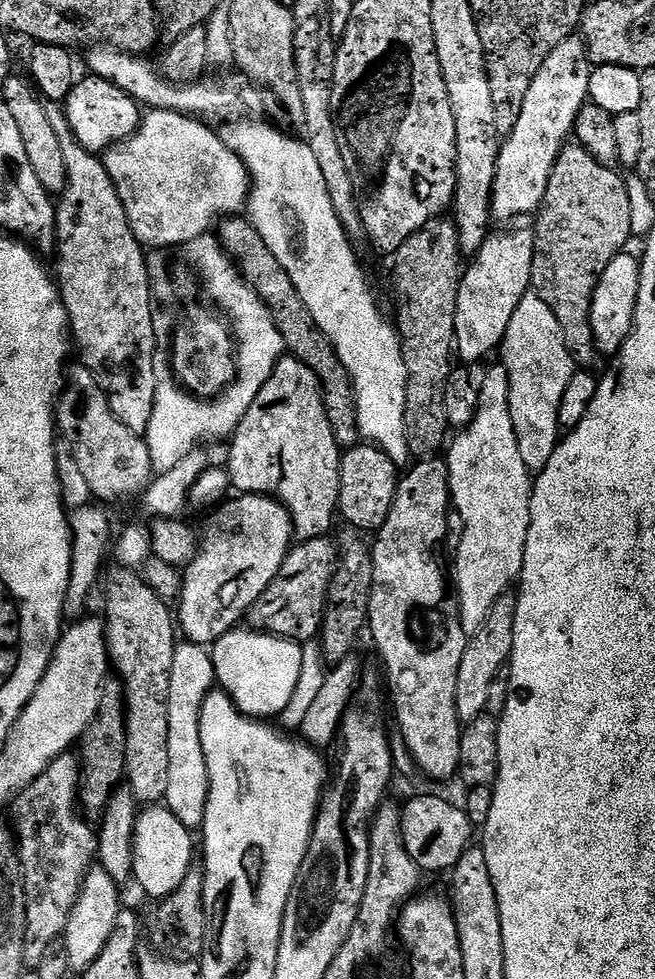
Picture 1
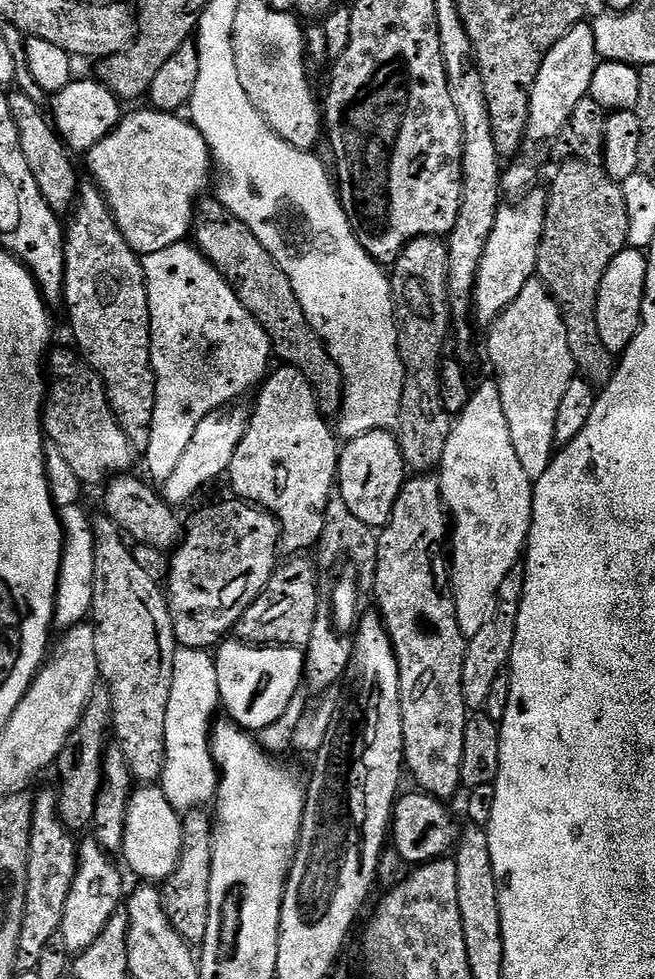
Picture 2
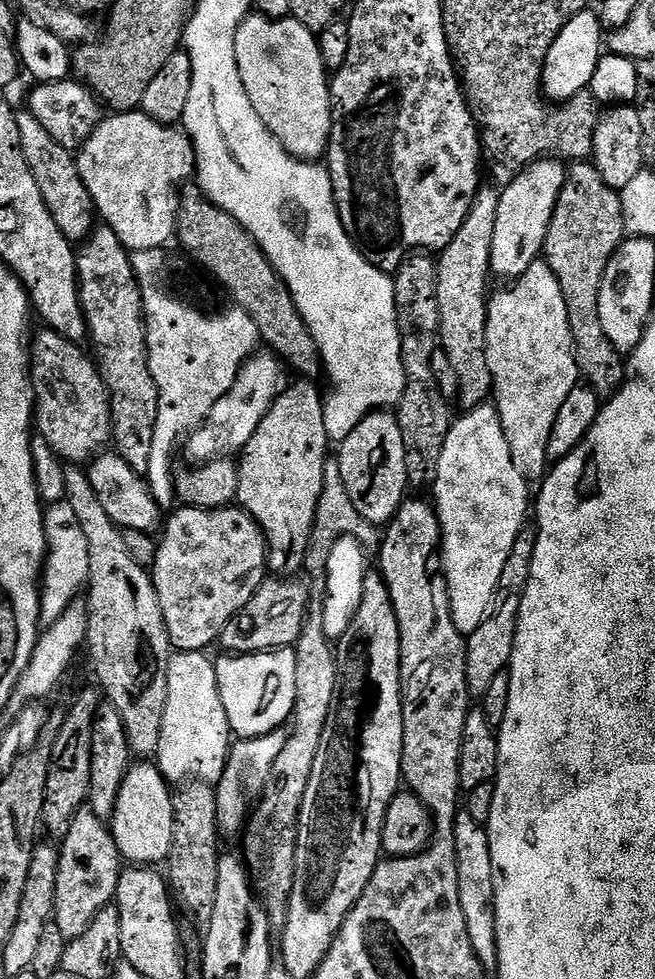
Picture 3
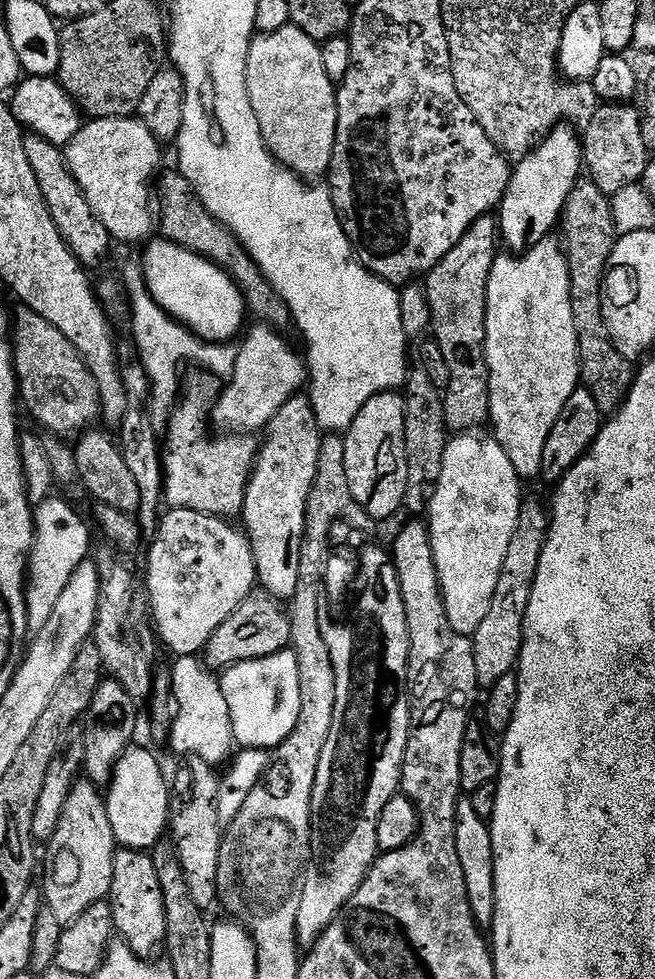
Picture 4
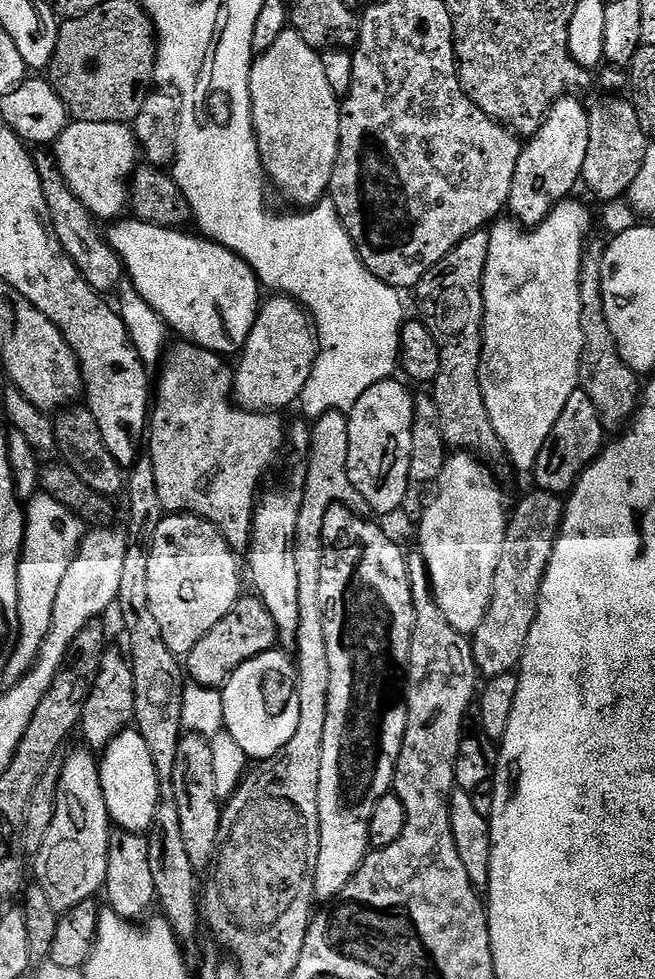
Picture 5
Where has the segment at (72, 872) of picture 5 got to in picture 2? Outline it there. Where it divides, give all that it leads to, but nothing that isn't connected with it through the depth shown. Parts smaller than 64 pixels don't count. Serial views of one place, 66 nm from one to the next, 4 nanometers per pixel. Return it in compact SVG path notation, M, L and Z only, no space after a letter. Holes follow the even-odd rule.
M95 838L79 845L76 854L76 873L70 886L70 894L66 898L66 910L62 914L58 935L66 942L69 952L79 954L106 930L106 922L110 922L117 908L121 907L126 896L124 880L116 869L113 857Z

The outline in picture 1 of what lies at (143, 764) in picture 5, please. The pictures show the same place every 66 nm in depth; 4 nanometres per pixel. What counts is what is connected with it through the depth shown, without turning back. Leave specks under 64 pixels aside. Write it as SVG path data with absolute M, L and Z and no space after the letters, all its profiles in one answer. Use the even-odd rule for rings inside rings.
M148 806L137 815L136 829L134 830L134 862L132 863L132 875L135 883L140 883L140 888L148 896L153 896L153 901L159 902L165 896L174 894L174 890L182 884L182 878L194 866L192 860L192 836L193 833L174 816L171 810L165 806Z

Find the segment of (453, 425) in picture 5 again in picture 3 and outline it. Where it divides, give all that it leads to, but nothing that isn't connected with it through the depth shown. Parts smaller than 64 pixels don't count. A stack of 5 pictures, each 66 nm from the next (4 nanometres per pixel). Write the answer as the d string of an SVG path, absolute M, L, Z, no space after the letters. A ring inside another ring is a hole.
M488 186L481 187L480 193L476 195L474 198L474 202L472 203L472 209L470 210L470 214L466 214L466 222L462 222L462 230L458 230L458 234L454 234L454 238L452 241L444 247L443 252L439 253L438 263L436 265L436 285L438 286L438 298L436 301L438 302L438 314L440 315L440 330L438 333L438 344L439 347L446 354L446 358L450 358L450 366L454 366L454 370L458 374L458 382L460 383L460 394L458 397L459 403L464 403L464 406L475 406L477 404L483 404L485 401L489 399L489 396L493 393L492 391L492 375L490 374L490 370L488 369L488 363L486 362L486 354L484 353L484 343L486 342L486 322L488 321L488 301L490 299L490 291L488 292L488 280L490 281L490 273L492 271L492 263L490 262L490 242L494 242L494 225L498 223L498 202L500 201L500 192L497 189L488 188Z

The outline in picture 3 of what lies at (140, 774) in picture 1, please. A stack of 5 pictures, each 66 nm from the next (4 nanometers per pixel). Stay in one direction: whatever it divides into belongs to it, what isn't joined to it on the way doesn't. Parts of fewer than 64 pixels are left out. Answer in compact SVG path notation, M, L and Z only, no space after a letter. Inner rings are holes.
M80 466L65 467L66 502L78 514L78 522L86 534L90 546L90 585L86 590L86 607L88 609L88 638L86 652L92 655L92 668L108 695L107 700L116 707L124 722L128 735L128 744L133 753L140 758L152 758L159 750L160 735L162 734L163 712L167 704L167 670L174 655L174 645L166 628L159 596L152 581L149 569L139 564L131 556L131 550L126 546L124 533L119 526L106 514L98 494L94 494L94 486L90 486L87 471Z

